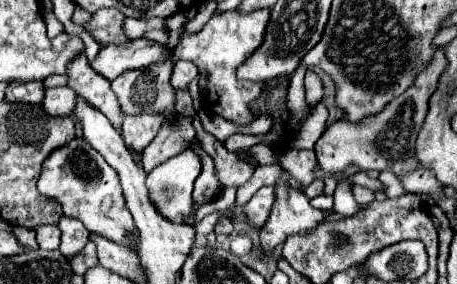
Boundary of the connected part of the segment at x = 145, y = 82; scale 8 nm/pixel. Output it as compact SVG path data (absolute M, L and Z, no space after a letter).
M169 60L169 64L153 64L153 68L141 68L141 70L129 70L125 74L121 74L119 78L115 78L111 82L111 90L115 92L121 110L125 114L161 114L165 116L165 122L171 122L177 118L177 110L175 110L175 90L169 84L171 78L171 68L173 68L173 60Z

